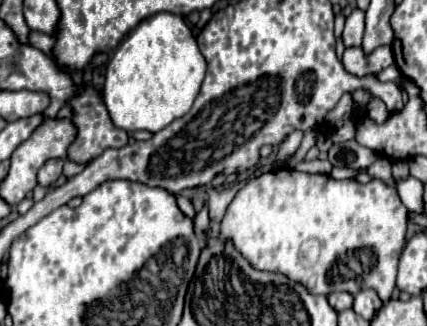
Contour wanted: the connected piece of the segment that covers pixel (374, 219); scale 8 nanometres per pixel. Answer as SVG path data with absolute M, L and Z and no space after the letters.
M277 169L271 173L265 173L253 181L249 181L231 201L231 205L227 207L227 213L221 221L221 239L231 237L235 247L243 253L243 257L261 271L273 271L273 273L283 273L287 275L291 281L297 281L301 285L307 287L309 293L321 293L321 295L329 295L333 291L347 291L351 295L355 295L361 289L375 289L381 297L383 303L389 301L393 289L395 289L395 277L397 277L397 263L399 263L399 255L403 251L405 245L405 233L407 233L407 209L401 203L397 191L389 185L385 185L379 179L371 179L367 185L361 185L357 181L335 181L331 175L311 175L311 173L299 173L295 169Z

